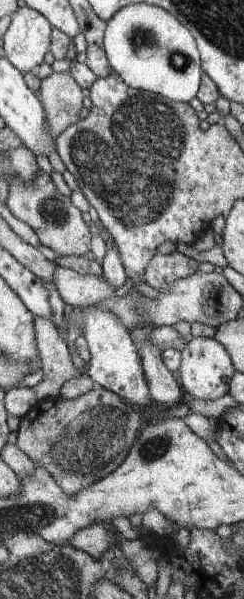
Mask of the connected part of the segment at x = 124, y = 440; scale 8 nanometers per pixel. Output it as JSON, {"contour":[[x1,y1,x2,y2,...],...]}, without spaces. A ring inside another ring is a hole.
{"contour":[[101,386,77,399,57,395,41,400,21,418,16,445,36,467,49,470,67,495,75,497,110,476,130,454,135,435,145,423,145,415,137,408,131,413,131,404,123,401]]}

